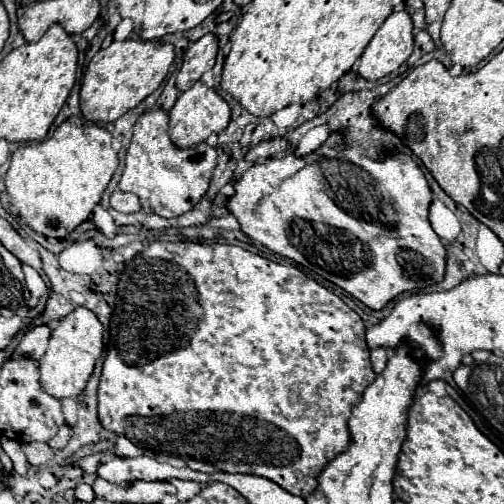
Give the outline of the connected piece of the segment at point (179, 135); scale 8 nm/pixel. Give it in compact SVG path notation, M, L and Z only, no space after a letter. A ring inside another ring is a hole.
M198 81L188 91L178 95L178 99L168 115L170 115L170 133L168 133L170 141L178 147L194 149L200 143L204 143L210 133L220 133L222 129L226 129L226 125L230 121L230 107L214 89L208 89Z

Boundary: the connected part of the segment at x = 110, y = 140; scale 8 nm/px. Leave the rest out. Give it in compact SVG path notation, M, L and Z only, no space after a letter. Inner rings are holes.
M70 121L60 123L50 137L18 147L4 173L10 213L48 239L66 239L100 203L118 167L121 148L110 131L94 124L76 127Z

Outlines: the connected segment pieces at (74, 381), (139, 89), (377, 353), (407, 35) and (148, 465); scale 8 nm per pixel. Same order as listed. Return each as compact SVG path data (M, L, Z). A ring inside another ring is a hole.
M84 307L70 311L64 319L60 319L58 327L50 333L48 349L38 365L40 389L56 399L80 395L92 373L96 357L100 355L100 349L102 349L102 327L96 315Z
M126 39L112 41L106 49L100 49L86 73L80 87L80 109L88 121L116 121L138 103L142 103L152 91L160 87L172 63L172 45L162 41Z
M376 347L370 351L370 363L372 363L372 371L374 375L378 375L382 369L384 369L384 363L386 363L386 351L382 347Z
M400 9L384 19L368 47L364 49L358 65L358 73L376 81L392 71L396 71L414 51L414 25L410 15Z
M114 455L98 465L96 475L118 485L128 483L132 479L166 479L166 477L194 479L194 471L190 467L176 469L164 461L158 461L154 455L142 455L142 457Z

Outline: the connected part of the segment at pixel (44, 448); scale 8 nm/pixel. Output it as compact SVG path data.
M26 443L24 445L24 455L26 455L26 461L28 461L28 465L32 469L48 463L50 457L52 457L52 453L54 451L46 443Z

